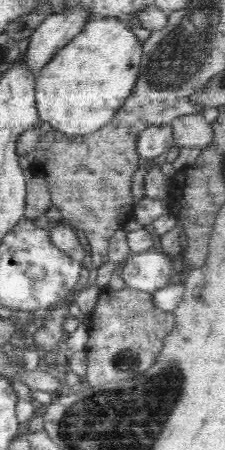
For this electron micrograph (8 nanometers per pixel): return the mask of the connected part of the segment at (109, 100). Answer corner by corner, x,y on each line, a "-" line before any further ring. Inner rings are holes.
119,18
90,20
85,29
76,34
68,45
57,53
40,69
36,82
36,107
39,124
49,123
54,130
67,136
85,136
112,121
116,111
132,94
133,86
140,75
142,57
140,40
132,34
131,27

